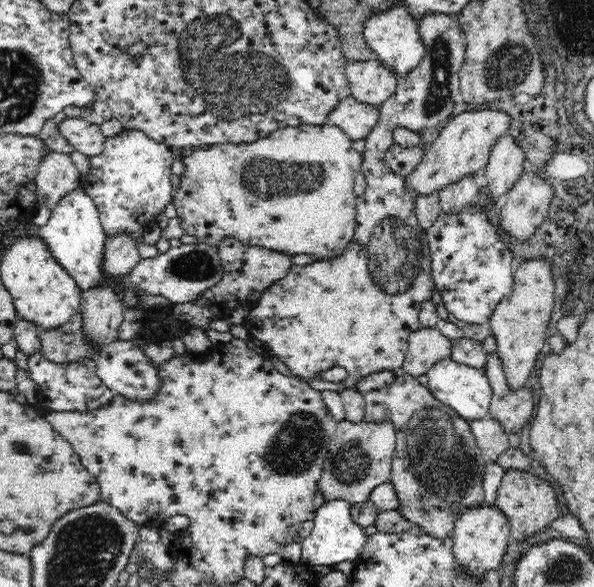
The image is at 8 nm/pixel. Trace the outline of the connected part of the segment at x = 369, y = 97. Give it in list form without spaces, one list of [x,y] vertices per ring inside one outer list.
[[[378,58],[364,62],[348,60],[344,74],[350,95],[361,103],[380,106],[394,94],[399,79],[388,70]]]

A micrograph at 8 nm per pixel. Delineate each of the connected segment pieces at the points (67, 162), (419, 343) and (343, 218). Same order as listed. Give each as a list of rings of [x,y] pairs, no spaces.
[[[48,151],[35,176],[38,205],[54,210],[64,195],[80,187],[82,175],[68,153]]]
[[[436,328],[417,329],[408,338],[407,353],[402,370],[414,377],[426,374],[438,361],[447,359],[452,352],[452,339]]]
[[[332,124],[322,126],[300,125],[275,130],[263,139],[251,143],[210,144],[204,148],[194,148],[191,155],[182,158],[186,170],[179,176],[180,185],[173,195],[173,203],[176,208],[177,218],[180,219],[180,227],[184,228],[185,234],[196,236],[198,242],[206,243],[211,247],[217,247],[224,237],[230,237],[248,246],[264,247],[270,251],[284,252],[292,257],[297,254],[310,254],[316,260],[334,260],[346,250],[357,227],[357,196],[354,193],[354,181],[356,175],[361,172],[363,155],[352,147],[352,141],[340,127]]]

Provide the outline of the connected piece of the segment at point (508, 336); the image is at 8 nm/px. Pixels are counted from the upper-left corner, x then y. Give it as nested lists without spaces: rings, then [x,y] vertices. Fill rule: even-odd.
[[[540,257],[522,261],[514,272],[512,293],[496,305],[491,316],[489,324],[497,342],[496,354],[500,357],[508,388],[512,392],[524,386],[542,352],[554,308],[554,292],[555,284],[549,262]]]

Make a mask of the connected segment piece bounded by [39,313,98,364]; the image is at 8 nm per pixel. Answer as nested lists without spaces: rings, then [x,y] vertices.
[[[80,313],[54,330],[40,330],[39,338],[40,354],[53,363],[73,363],[83,358],[95,359],[98,355],[90,343],[84,342]]]

